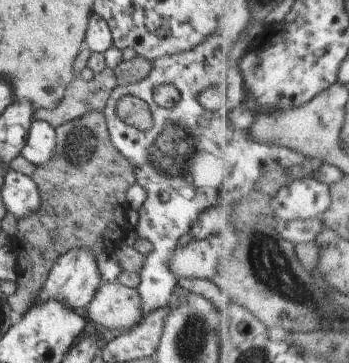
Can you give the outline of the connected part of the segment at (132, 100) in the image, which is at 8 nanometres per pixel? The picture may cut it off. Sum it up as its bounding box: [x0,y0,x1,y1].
[115,93,153,133]

